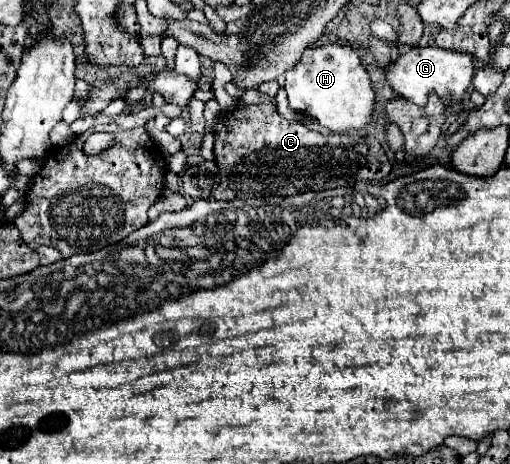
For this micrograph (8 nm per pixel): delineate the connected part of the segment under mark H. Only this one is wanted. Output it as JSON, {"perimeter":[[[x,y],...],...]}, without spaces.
{"perimeter":[[[312,46],[302,54],[300,62],[284,76],[284,90],[288,92],[290,108],[316,118],[330,132],[360,130],[372,122],[376,92],[372,88],[370,74],[366,72],[358,54],[350,46]]]}

